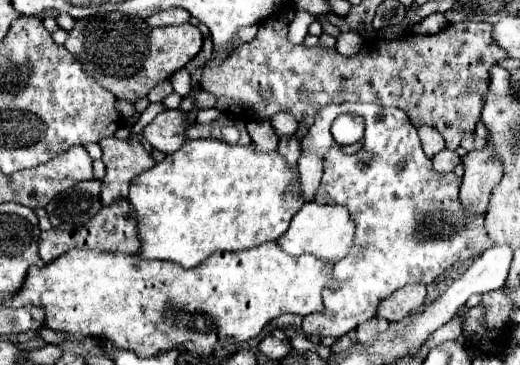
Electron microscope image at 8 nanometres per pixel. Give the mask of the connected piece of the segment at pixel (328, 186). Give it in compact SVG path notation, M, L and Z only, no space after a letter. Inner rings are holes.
M342 102L342 104L330 104L322 108L316 116L316 122L310 126L306 142L302 142L302 148L322 156L324 160L324 174L322 184L316 194L318 204L344 204L348 206L354 222L356 222L356 238L352 244L352 250L348 258L340 260L332 268L332 278L336 280L336 290L324 288L324 310L310 314L302 322L302 334L308 338L326 338L326 336L344 336L350 330L354 330L358 324L370 320L376 316L376 304L392 294L394 290L406 286L406 284L432 284L442 272L446 272L452 264L464 262L468 258L474 258L482 254L486 248L490 248L494 242L488 238L484 230L484 220L478 218L470 226L464 224L464 206L458 200L460 190L460 178L454 172L438 174L432 170L432 160L426 158L420 146L420 138L416 128L410 124L406 112L400 108L384 108L378 104L366 104L366 102ZM340 114L360 114L366 120L366 132L364 132L364 146L356 154L344 154L340 150L340 144L330 134L332 122Z

